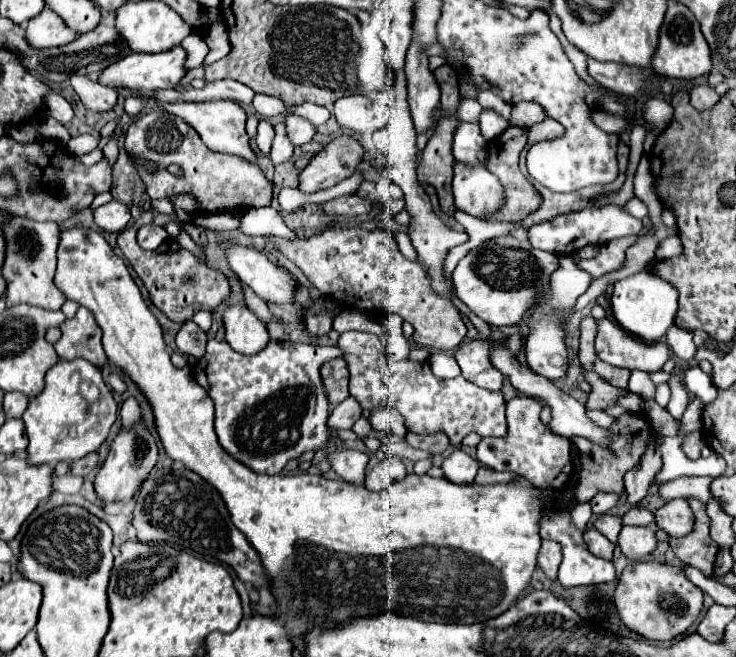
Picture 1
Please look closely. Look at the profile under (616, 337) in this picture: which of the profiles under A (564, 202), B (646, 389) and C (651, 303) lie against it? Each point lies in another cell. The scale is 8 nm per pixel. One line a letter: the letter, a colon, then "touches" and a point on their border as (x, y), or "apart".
A: apart
B: touches (641, 370)
C: touches (635, 334)

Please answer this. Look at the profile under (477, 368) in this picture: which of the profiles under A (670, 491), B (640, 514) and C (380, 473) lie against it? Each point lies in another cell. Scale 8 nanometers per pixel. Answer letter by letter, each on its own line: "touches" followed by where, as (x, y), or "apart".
A: apart
B: apart
C: apart

